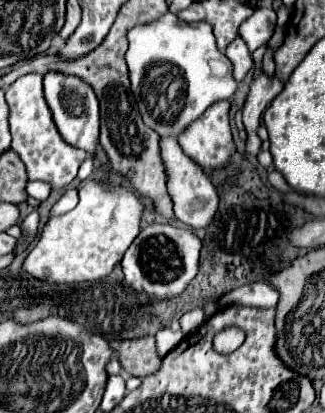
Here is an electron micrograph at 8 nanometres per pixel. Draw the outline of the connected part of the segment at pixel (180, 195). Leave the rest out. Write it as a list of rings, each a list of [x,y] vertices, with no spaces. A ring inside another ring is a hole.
[[[161,137],[159,141],[161,147],[161,161],[165,165],[165,173],[167,173],[167,189],[173,201],[173,211],[175,217],[189,225],[191,229],[203,229],[211,223],[211,219],[215,217],[217,205],[219,205],[219,195],[215,191],[215,187],[211,185],[209,177],[203,173],[203,169],[191,161],[191,157],[187,157],[183,153],[183,149],[179,147],[175,137]]]

